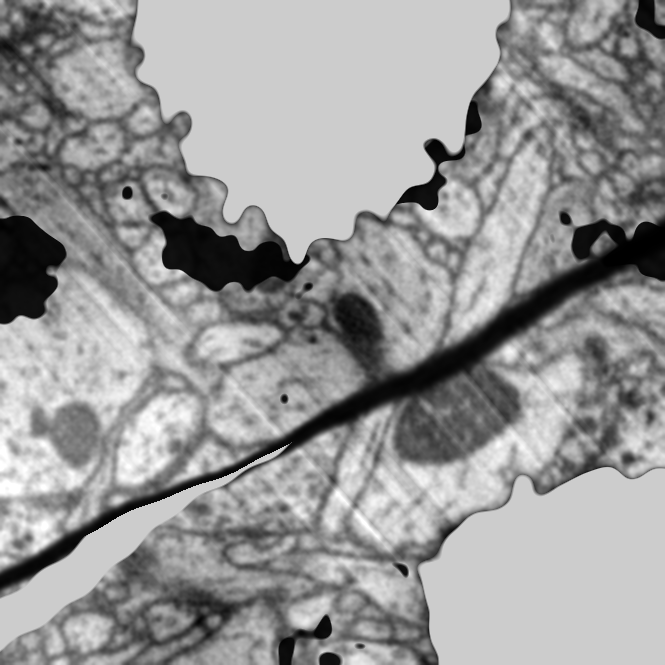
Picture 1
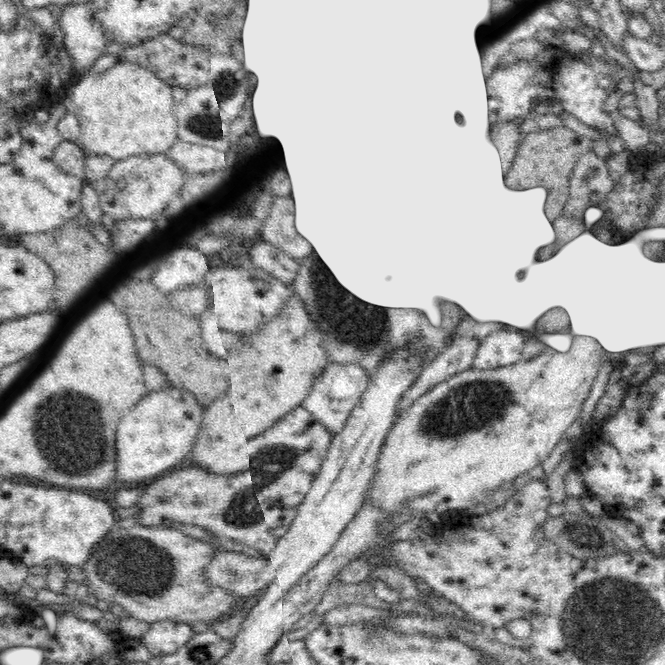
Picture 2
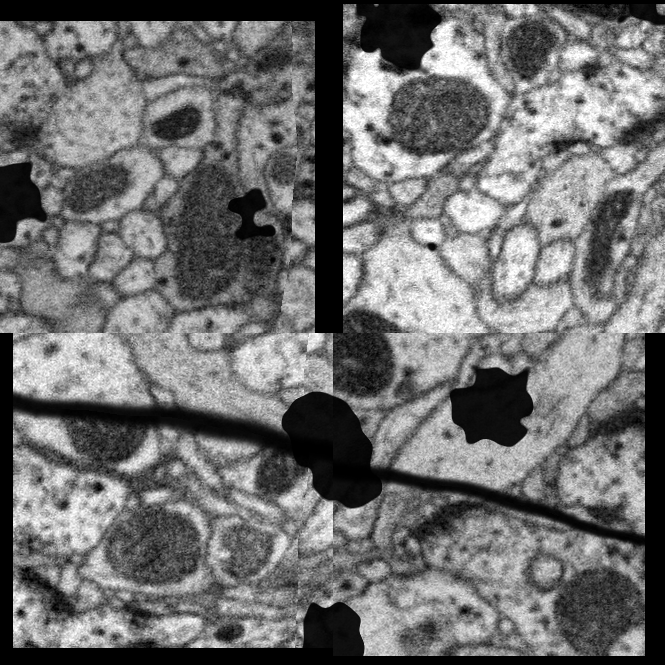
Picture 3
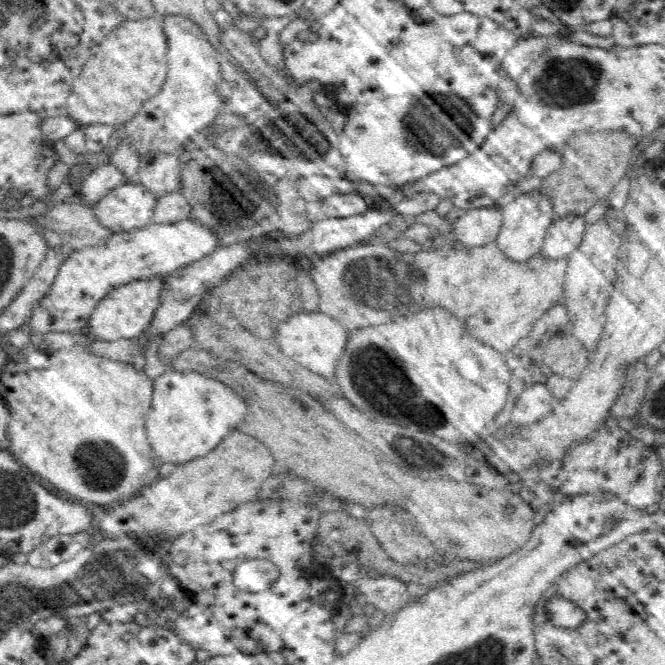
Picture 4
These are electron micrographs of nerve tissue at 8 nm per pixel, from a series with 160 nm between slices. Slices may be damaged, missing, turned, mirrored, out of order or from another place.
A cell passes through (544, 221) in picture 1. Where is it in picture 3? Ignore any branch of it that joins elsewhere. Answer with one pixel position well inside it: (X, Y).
(563, 206)

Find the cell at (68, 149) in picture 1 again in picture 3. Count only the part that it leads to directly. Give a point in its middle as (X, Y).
(108, 191)

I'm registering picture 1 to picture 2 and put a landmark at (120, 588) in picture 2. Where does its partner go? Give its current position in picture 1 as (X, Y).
(126, 581)

